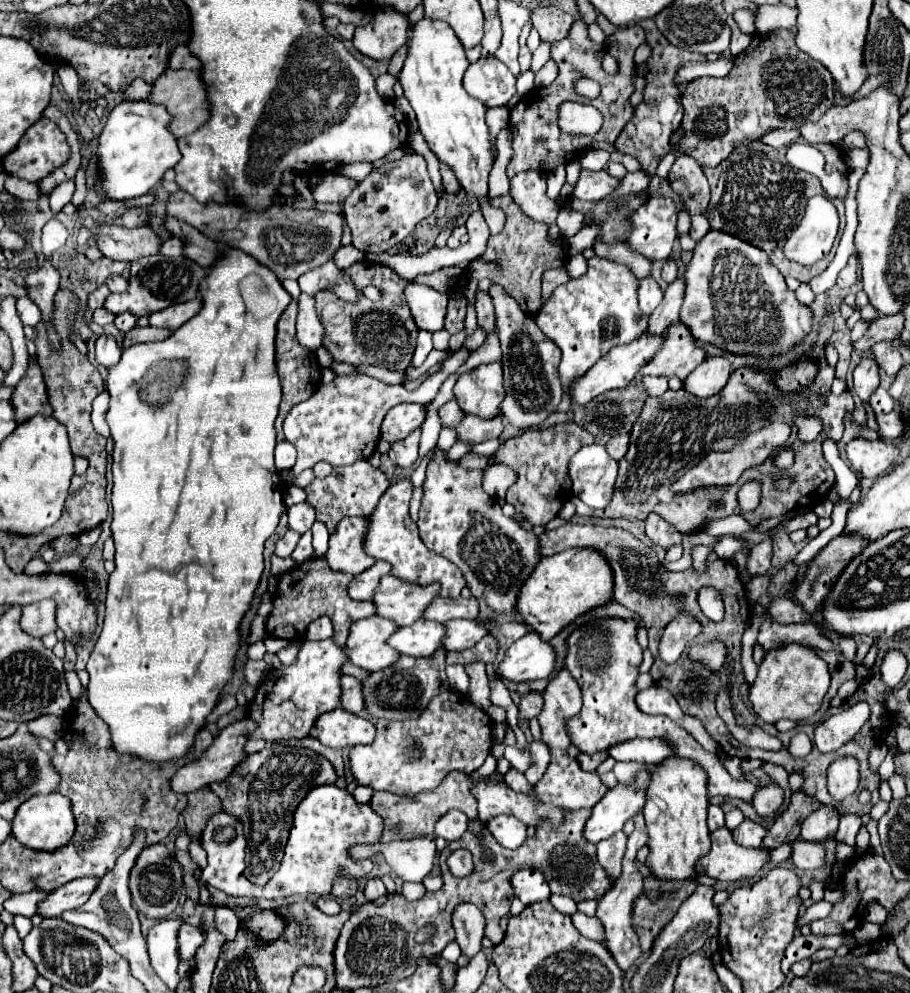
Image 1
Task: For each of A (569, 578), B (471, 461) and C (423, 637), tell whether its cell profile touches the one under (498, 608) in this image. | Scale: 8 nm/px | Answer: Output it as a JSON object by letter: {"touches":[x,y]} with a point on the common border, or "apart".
{"A":{"touches":[523,583]},"B":{"touches":[466,467]},"C":"apart"}

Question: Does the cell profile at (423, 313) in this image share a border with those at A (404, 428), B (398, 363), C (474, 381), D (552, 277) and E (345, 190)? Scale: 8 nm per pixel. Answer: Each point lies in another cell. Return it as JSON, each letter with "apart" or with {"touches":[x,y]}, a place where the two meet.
{"A":"apart","B":{"touches":[408,306]},"C":"apart","D":"apart","E":"apart"}

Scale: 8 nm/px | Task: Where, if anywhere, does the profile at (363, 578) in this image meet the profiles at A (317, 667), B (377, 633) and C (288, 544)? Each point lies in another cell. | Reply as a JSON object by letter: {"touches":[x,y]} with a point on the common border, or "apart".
{"A":"apart","B":"apart","C":"apart"}

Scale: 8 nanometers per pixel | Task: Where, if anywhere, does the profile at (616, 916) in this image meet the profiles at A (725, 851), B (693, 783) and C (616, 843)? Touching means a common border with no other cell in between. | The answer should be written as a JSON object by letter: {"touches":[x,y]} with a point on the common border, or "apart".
{"A":"apart","B":{"touches":[646,828]},"C":{"touches":[622,859]}}

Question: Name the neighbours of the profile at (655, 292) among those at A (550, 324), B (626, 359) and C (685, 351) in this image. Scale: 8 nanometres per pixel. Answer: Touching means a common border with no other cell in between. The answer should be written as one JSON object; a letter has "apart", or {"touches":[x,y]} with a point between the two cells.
{"A":{"touches":[637,300]},"B":"apart","C":"apart"}

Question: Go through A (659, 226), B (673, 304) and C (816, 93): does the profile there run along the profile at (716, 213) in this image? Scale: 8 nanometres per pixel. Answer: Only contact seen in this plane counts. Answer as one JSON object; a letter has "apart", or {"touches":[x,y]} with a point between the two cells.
{"A":"apart","B":"apart","C":{"touches":[719,162]}}

